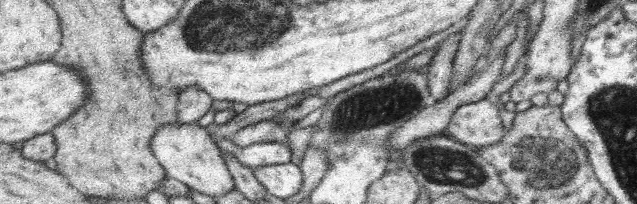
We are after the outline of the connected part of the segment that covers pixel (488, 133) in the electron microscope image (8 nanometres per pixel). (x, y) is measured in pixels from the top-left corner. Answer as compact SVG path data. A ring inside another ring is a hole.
M488 99L461 106L447 130L449 136L474 148L502 143L508 133L499 105Z

